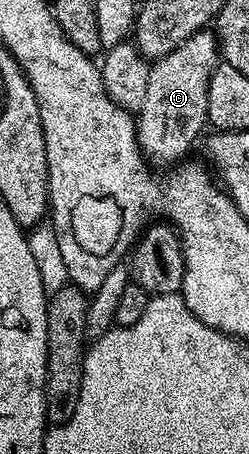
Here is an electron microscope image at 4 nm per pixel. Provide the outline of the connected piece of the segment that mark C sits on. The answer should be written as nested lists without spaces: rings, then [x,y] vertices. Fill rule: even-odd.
[[[203,28],[197,31],[196,34],[192,34],[182,44],[178,44],[178,48],[174,48],[174,52],[170,52],[166,56],[155,59],[151,63],[152,71],[150,72],[150,81],[146,83],[146,101],[142,104],[142,108],[138,111],[138,117],[136,118],[136,139],[140,142],[140,151],[143,152],[145,159],[149,163],[155,164],[155,162],[172,162],[168,164],[176,164],[185,157],[184,154],[192,146],[192,141],[199,136],[200,133],[205,133],[204,126],[208,122],[208,85],[210,84],[210,76],[212,71],[216,69],[218,65],[218,43],[216,41],[215,33],[211,29]]]

